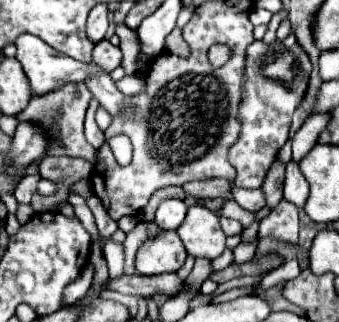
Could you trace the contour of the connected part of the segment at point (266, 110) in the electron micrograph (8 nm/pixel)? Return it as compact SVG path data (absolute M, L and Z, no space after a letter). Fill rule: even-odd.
M290 34L284 42L280 42L280 40L276 40L272 44L252 42L246 48L244 70L252 70L252 78L244 74L244 94L242 94L242 102L238 108L238 120L240 120L242 128L240 128L240 138L228 152L228 160L236 170L236 180L233 185L238 188L256 189L262 186L266 172L270 170L270 164L276 160L280 148L288 140L288 130L292 124L294 110L300 106L300 102L304 100L306 90L308 90L312 62L310 62L308 54L302 50L302 46L298 44L296 36ZM282 50L290 50L294 54L292 80L286 84L264 76L264 66L268 64L268 60L272 62Z

